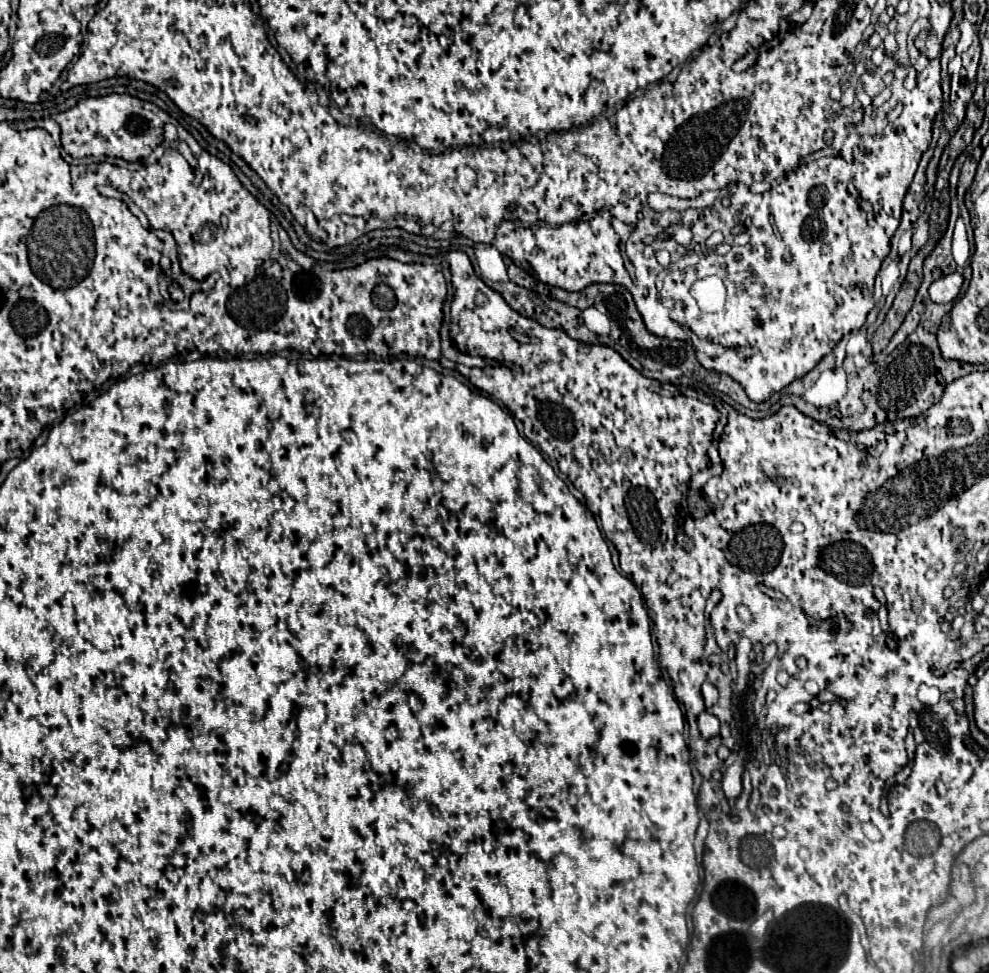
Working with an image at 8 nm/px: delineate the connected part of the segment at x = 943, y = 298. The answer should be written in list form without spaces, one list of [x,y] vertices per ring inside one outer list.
[[[951,273],[947,277],[937,279],[929,287],[931,301],[935,301],[935,303],[951,303],[951,301],[955,301],[957,295],[959,295],[959,291],[961,291],[961,283],[963,283],[961,273]]]

